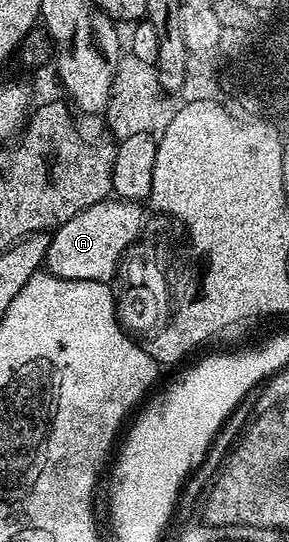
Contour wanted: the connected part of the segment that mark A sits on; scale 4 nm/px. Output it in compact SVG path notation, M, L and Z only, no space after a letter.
M107 199L72 215L72 219L68 219L68 223L59 225L57 229L53 230L44 262L45 268L55 277L73 281L109 282L117 274L118 264L121 263L127 250L139 240L136 230L138 230L138 220L143 214L144 209L139 202Z

